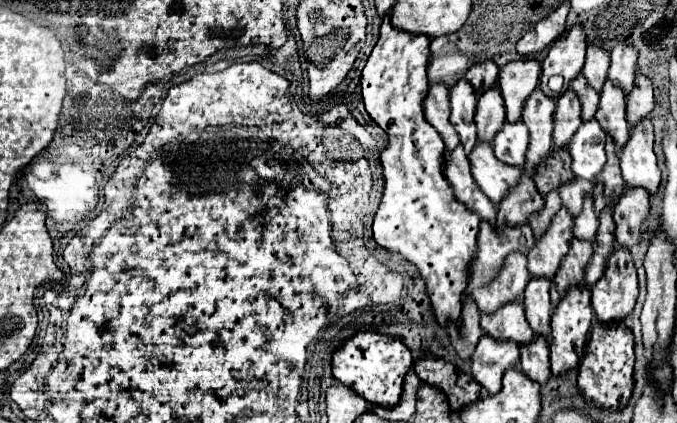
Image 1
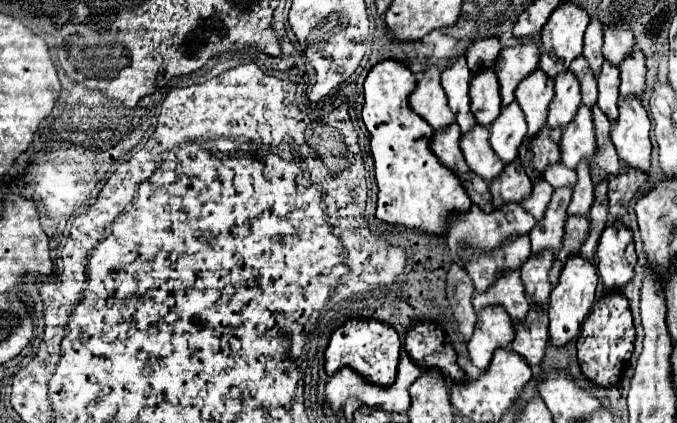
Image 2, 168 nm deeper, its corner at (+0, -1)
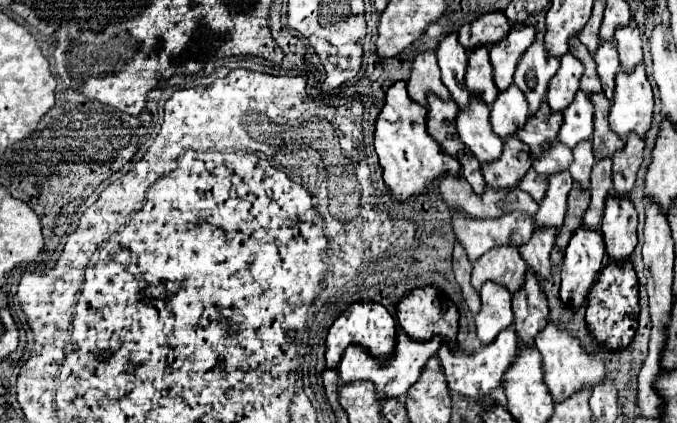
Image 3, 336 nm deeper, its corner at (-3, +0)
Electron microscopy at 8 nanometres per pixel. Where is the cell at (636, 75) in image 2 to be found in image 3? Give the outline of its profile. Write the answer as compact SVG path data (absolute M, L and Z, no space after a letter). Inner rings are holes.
M634 19L626 27L618 27L614 39L616 39L616 45L618 45L620 63L626 71L630 71L638 63L642 63L642 41L640 41L638 25L636 25Z

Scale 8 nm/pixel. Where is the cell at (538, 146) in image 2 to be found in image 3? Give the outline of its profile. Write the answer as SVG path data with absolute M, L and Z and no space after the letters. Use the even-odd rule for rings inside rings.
M544 101L540 105L540 111L536 111L536 115L530 115L528 123L516 131L516 137L530 147L532 155L540 155L540 151L558 135L560 123L562 115L552 111Z

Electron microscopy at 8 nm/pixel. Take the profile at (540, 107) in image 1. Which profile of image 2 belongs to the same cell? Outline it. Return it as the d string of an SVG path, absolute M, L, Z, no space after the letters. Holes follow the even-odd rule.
M535 70L527 76L515 90L515 98L527 120L527 138L537 136L541 128L547 126L547 110L553 100L553 80L545 76L541 70Z

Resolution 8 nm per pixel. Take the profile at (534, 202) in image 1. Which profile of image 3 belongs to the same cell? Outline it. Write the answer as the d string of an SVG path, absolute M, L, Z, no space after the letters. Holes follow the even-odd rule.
M504 139L504 149L500 159L492 163L482 163L482 175L488 187L516 187L520 179L532 167L532 155L520 139Z

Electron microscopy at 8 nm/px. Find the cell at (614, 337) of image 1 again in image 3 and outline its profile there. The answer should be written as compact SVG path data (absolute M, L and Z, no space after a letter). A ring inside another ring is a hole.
M608 263L600 269L600 277L596 277L590 293L588 293L588 309L586 323L590 333L604 343L608 349L626 347L638 327L638 277L632 263Z

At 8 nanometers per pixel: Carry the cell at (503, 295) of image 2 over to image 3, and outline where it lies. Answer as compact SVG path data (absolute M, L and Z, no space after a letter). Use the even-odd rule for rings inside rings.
M496 247L484 253L472 267L472 287L480 289L484 281L496 281L510 293L522 287L524 273L528 269L518 247Z

